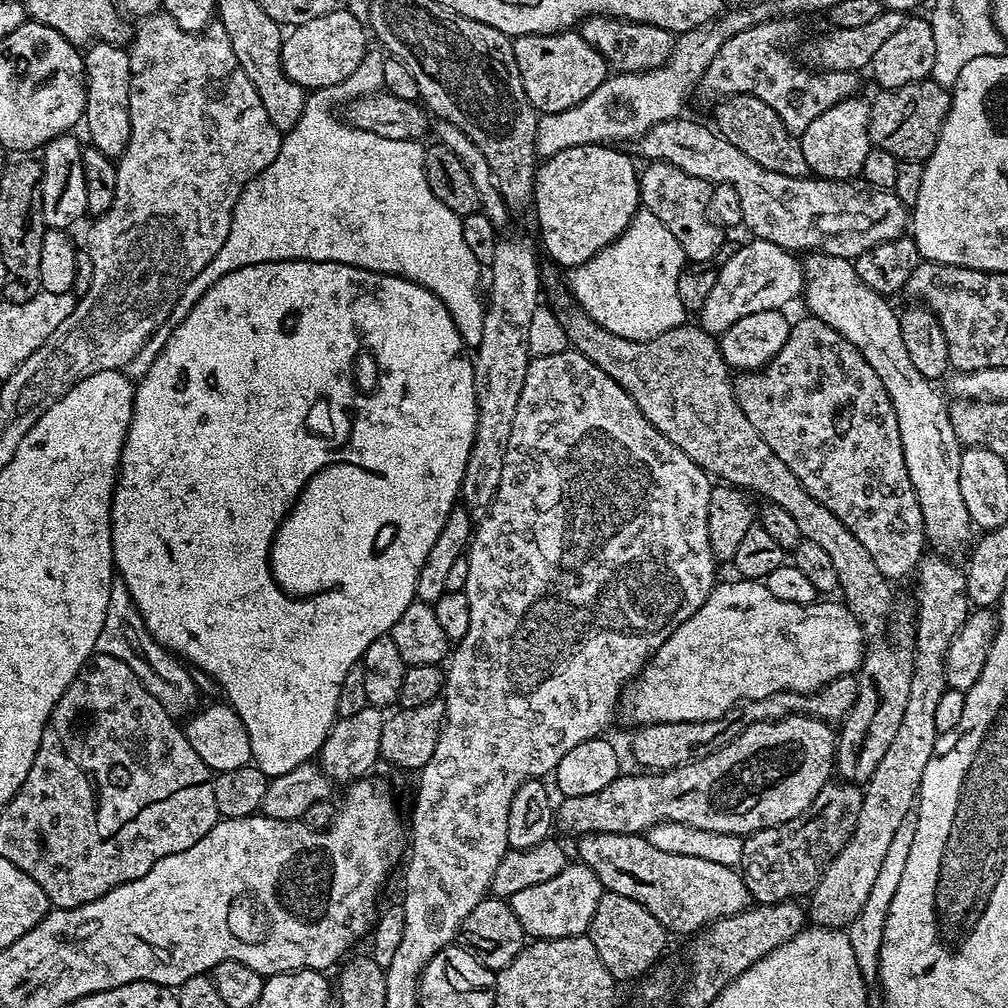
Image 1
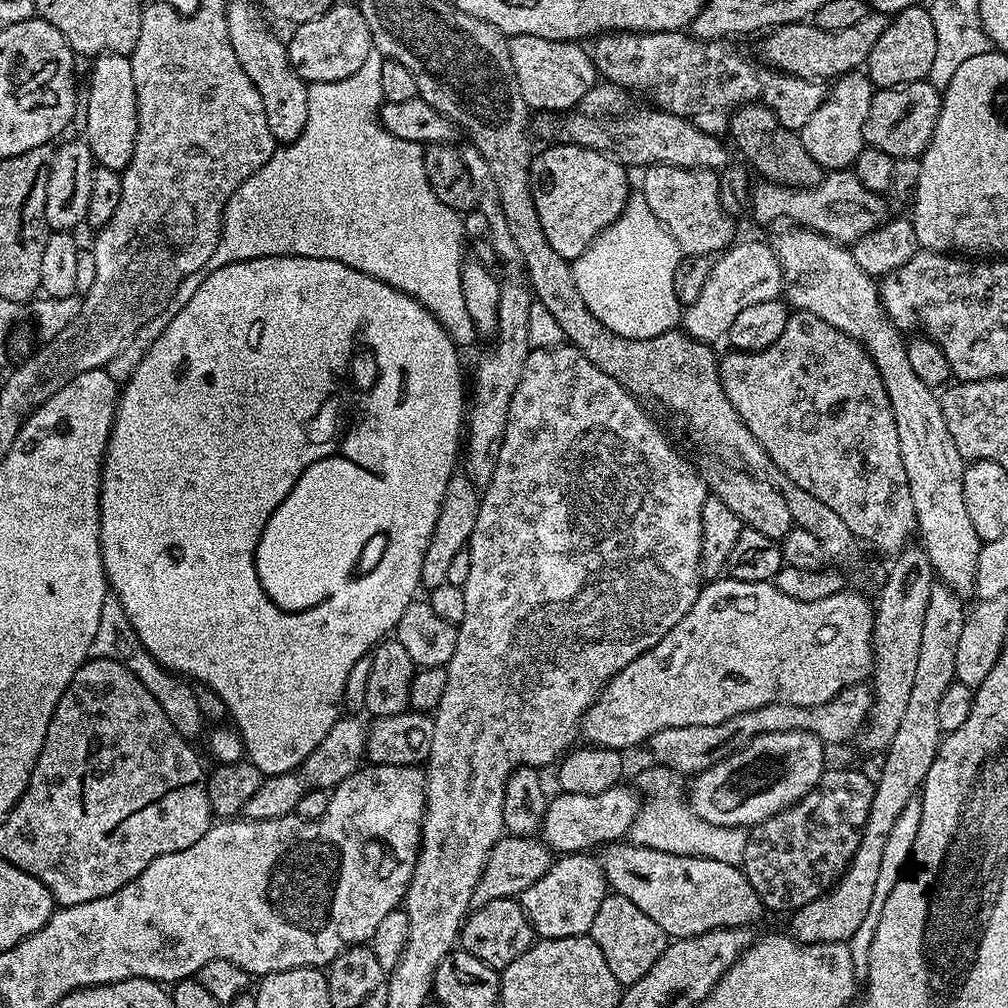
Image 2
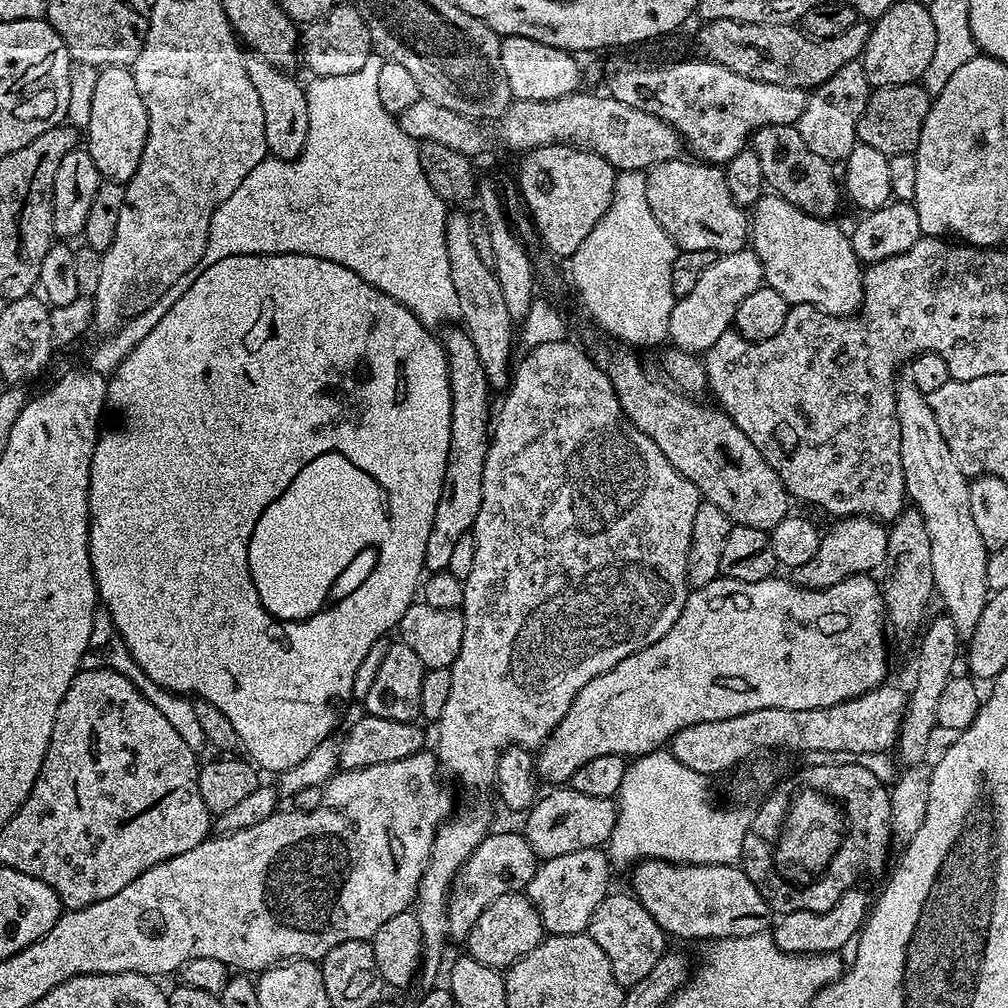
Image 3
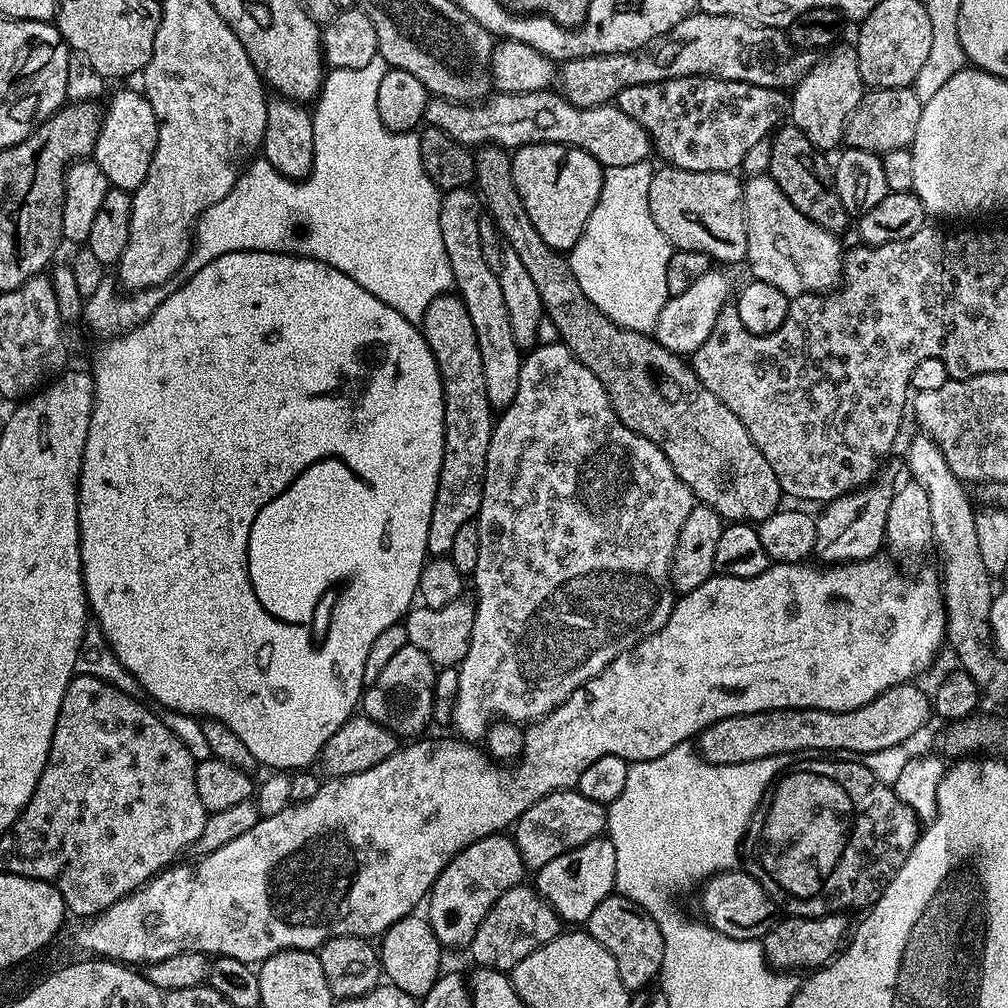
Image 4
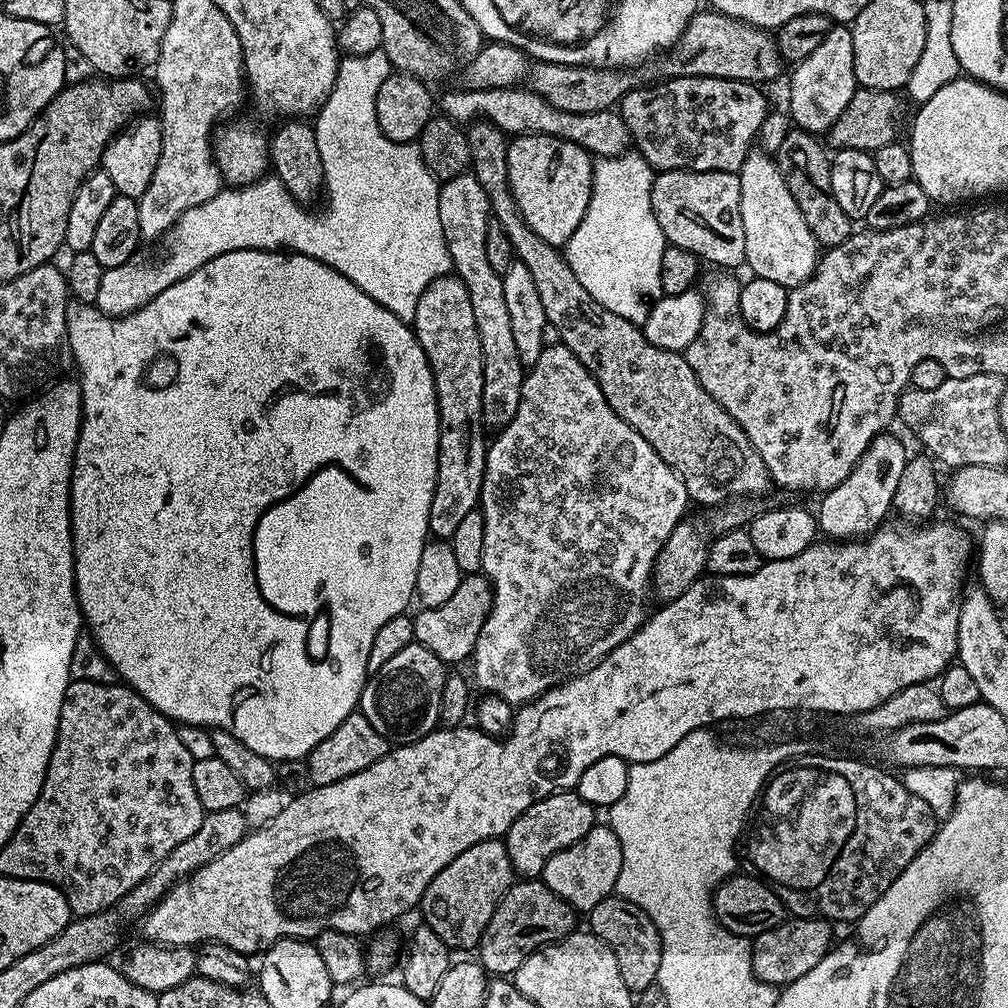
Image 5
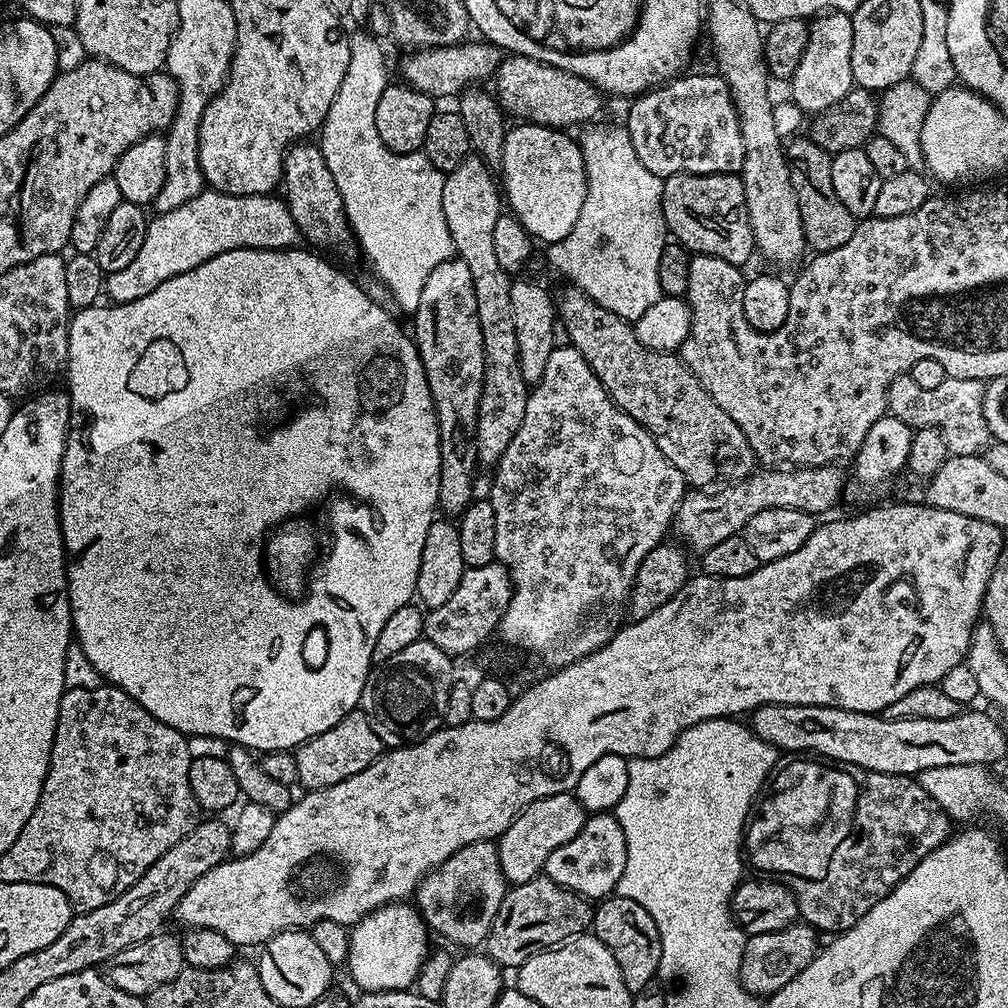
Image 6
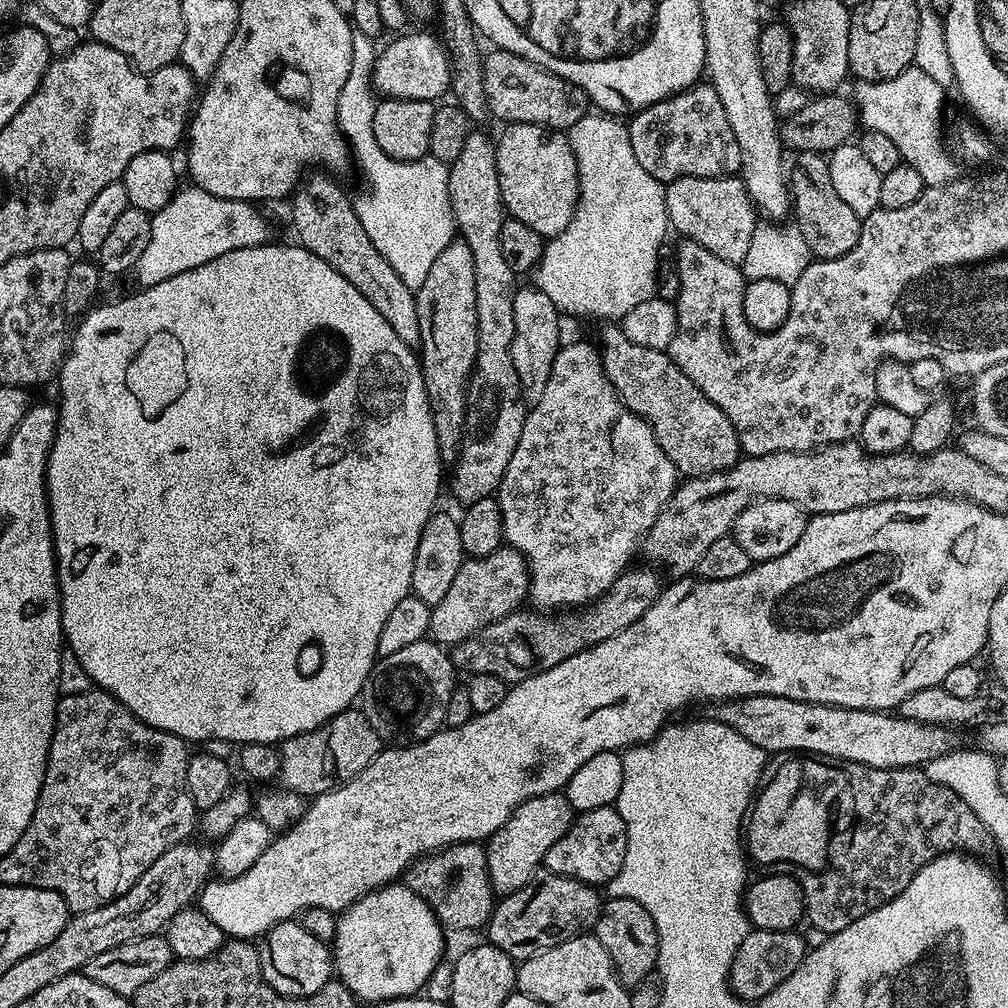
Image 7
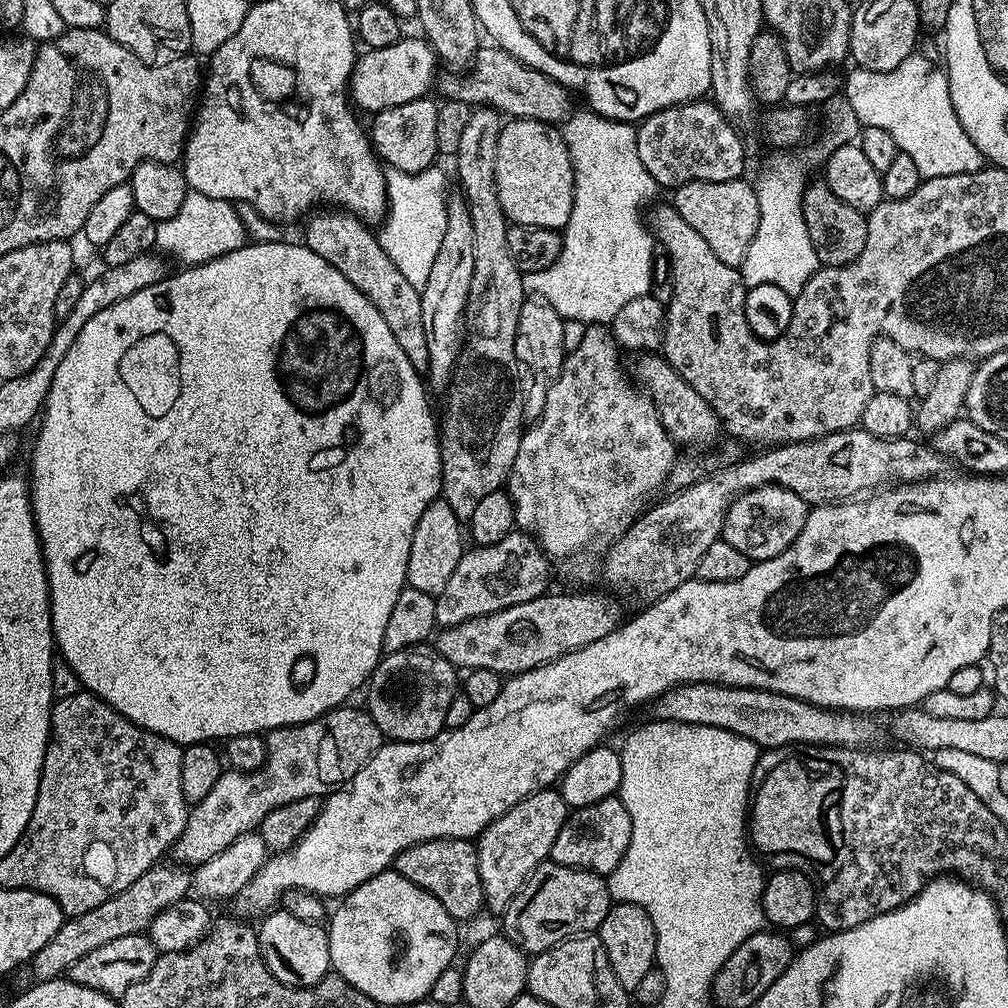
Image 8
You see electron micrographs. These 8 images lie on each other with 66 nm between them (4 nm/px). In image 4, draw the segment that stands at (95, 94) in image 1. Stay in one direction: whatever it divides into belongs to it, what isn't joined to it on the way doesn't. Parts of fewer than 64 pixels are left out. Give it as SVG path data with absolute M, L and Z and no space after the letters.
M124 88L110 96L107 97L108 108L106 104L102 112L92 159L106 175L111 187L133 193L138 186L142 186L142 182L146 182L150 162L158 146L158 122L143 91Z

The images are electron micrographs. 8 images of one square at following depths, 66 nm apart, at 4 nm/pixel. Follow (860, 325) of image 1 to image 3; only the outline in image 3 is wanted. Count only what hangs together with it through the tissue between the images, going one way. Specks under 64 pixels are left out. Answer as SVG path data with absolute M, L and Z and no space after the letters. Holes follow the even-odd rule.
M764 194L750 212L750 248L760 260L764 284L778 290L778 294L782 294L790 306L809 304L832 316L850 316L859 309L860 302L864 299L862 265L854 254L849 233L832 223L836 222L825 222L817 216L806 214L781 196ZM907 378L896 385L896 413L900 427L900 457L907 499L919 510L930 534L930 566L934 570L934 592L944 603L943 611L954 622L961 638L968 638L982 615L990 595L986 582L989 550L974 527L970 515L970 483L958 470L946 439L938 428L928 397Z

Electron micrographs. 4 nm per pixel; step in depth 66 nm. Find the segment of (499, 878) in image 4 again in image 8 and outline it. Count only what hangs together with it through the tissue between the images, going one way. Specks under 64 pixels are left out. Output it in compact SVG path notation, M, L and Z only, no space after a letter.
M427 840L410 846L396 856L394 871L422 886L457 920L472 920L484 908L482 878L478 874L478 854L472 840Z

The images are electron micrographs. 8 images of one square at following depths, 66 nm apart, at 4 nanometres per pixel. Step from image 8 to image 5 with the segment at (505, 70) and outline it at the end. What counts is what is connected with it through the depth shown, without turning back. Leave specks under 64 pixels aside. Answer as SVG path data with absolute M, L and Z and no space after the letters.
M711 10L697 11L690 18L686 30L671 48L626 69L605 68L591 64L531 65L526 77L527 87L537 92L550 106L570 114L594 114L615 109L620 99L636 88L683 76L713 76L727 80L776 80L786 61L776 45L776 37L769 29L754 28L744 20L735 20Z

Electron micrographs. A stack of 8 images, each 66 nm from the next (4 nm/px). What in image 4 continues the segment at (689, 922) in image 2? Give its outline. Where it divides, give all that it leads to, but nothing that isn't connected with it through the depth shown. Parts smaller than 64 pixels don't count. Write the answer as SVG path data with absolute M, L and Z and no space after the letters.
M719 872L717 876L709 876L703 881L699 892L700 908L704 911L703 919L714 930L730 938L760 940L778 919L778 905L769 898L766 890L762 890L760 883L749 872Z

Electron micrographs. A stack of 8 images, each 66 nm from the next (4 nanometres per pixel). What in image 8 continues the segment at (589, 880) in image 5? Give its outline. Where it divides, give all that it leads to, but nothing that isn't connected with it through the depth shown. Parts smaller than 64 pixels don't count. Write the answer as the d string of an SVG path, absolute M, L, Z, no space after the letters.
M619 795L602 798L602 802L594 802L594 806L582 806L569 811L568 821L562 830L558 830L558 838L554 838L551 863L585 868L607 877L616 869L618 862L622 862L626 846L630 846L631 829L630 814L626 814L626 806L622 806Z

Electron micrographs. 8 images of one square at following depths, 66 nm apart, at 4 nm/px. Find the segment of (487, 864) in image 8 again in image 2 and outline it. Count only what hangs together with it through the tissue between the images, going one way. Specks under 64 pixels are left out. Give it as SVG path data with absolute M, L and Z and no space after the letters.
M617 786L602 790L602 794L570 794L560 792L548 802L548 809L540 823L539 839L543 840L553 853L587 853L613 842L620 842L631 831L632 823L642 803L635 791Z

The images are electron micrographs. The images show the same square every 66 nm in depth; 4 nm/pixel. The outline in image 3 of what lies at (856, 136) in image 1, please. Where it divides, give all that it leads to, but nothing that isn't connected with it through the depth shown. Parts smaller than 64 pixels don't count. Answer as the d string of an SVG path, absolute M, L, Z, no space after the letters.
M855 60L842 66L842 70L834 74L834 78L822 82L807 93L806 106L794 125L802 134L802 142L806 142L806 146L810 146L810 150L814 150L818 158L842 162L858 143L858 118L862 118L862 110L866 110L869 95L870 85L864 73L863 63Z

